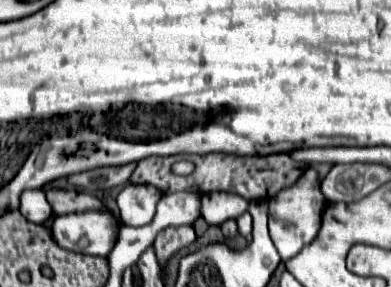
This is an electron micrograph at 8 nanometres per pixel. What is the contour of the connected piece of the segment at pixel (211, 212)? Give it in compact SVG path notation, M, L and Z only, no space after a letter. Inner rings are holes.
M210 192L201 194L201 217L208 224L220 226L228 218L238 218L248 210L248 200L238 194L228 192Z

